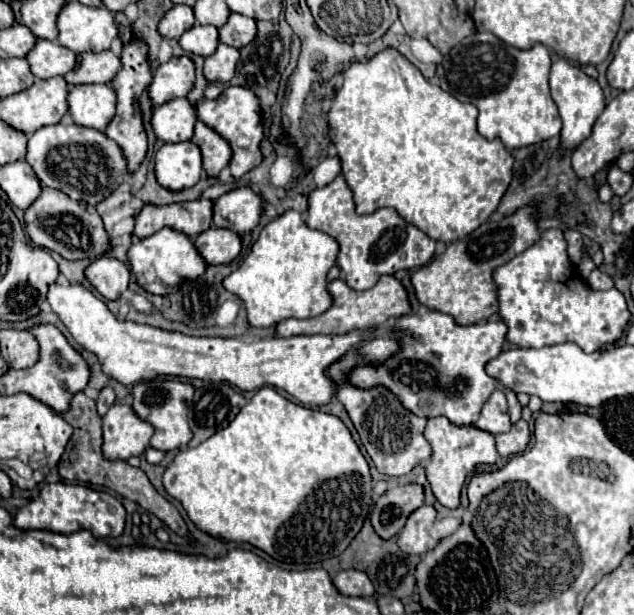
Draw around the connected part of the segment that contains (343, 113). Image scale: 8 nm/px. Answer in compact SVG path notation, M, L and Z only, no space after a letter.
M387 49L377 53L373 59L369 61L361 61L361 63L353 63L345 73L343 73L343 87L335 93L335 97L331 99L331 109L327 113L329 117L329 125L337 129L337 139L335 139L335 147L339 151L339 159L341 159L341 169L343 169L343 177L347 181L347 185L353 191L353 199L357 205L357 213L365 215L365 213L375 213L377 209L389 207L395 209L405 221L417 225L423 233L427 233L431 239L435 241L457 241L461 237L467 237L469 233L473 233L473 229L477 229L479 225L483 225L489 215L497 209L497 205L501 203L501 197L505 195L505 189L509 187L509 181L513 179L513 155L505 149L505 145L495 139L495 141L487 141L485 137L481 137L477 133L477 107L471 103L461 103L457 101L453 95L445 93L441 87L431 85L415 65L411 65L401 53L397 53L395 49Z

